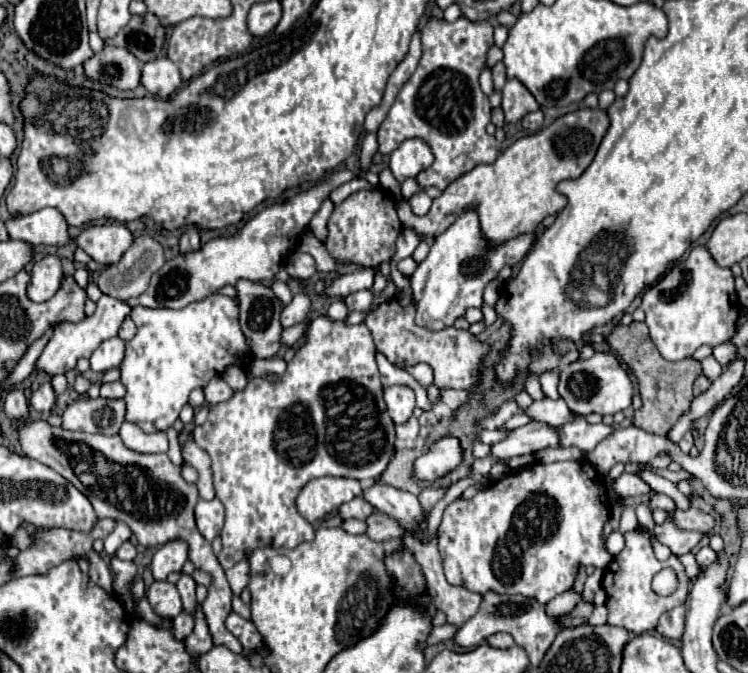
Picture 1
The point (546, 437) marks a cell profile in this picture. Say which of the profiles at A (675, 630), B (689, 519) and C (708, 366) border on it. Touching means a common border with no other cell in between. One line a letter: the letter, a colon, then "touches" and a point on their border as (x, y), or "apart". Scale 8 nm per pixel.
A: apart
B: apart
C: apart

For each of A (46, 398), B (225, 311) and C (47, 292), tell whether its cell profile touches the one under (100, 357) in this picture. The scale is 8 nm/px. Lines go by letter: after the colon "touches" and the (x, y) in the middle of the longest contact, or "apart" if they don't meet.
A: apart
B: touches (124, 354)
C: apart

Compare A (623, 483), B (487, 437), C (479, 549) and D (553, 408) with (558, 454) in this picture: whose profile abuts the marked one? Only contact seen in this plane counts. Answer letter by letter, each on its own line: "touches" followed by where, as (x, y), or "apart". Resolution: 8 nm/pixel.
A: apart
B: apart
C: touches (558, 461)
D: apart

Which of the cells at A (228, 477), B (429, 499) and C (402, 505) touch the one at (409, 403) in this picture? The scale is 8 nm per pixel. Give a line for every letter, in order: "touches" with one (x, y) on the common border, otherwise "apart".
A: touches (386, 407)
B: apart
C: apart

